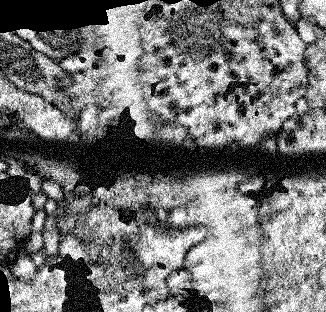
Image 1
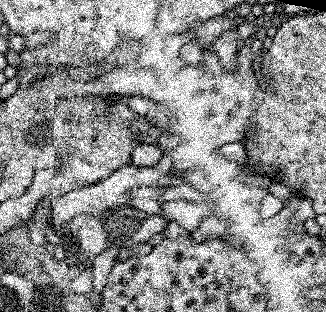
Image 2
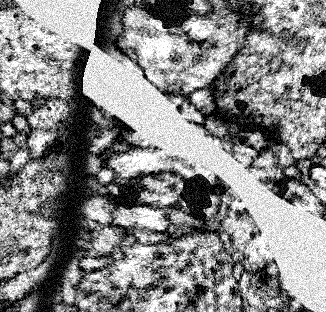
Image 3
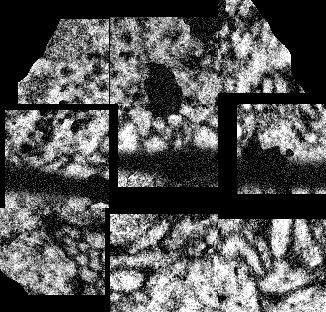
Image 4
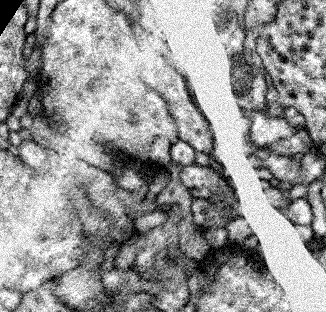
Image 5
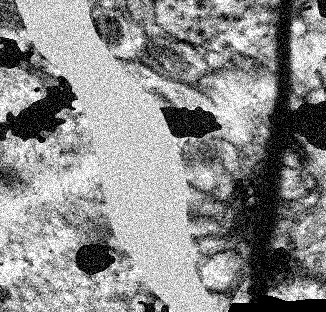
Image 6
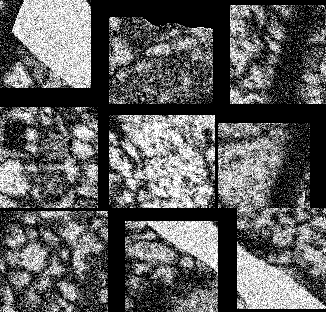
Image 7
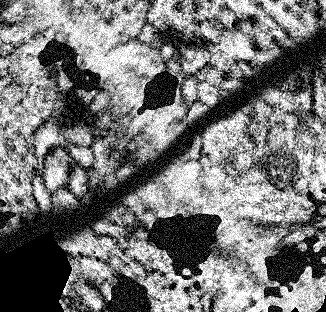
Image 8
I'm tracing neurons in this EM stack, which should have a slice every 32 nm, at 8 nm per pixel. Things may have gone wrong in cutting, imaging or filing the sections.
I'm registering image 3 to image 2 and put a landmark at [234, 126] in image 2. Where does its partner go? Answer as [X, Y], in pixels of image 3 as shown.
[203, 71]

